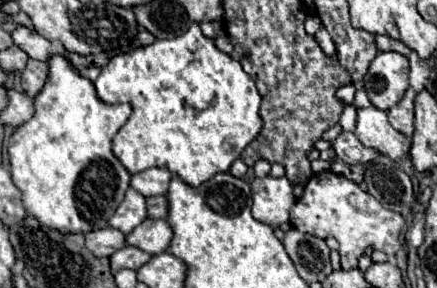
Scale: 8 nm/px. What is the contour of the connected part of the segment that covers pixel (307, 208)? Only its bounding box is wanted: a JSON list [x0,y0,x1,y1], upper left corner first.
[290,171,406,271]

